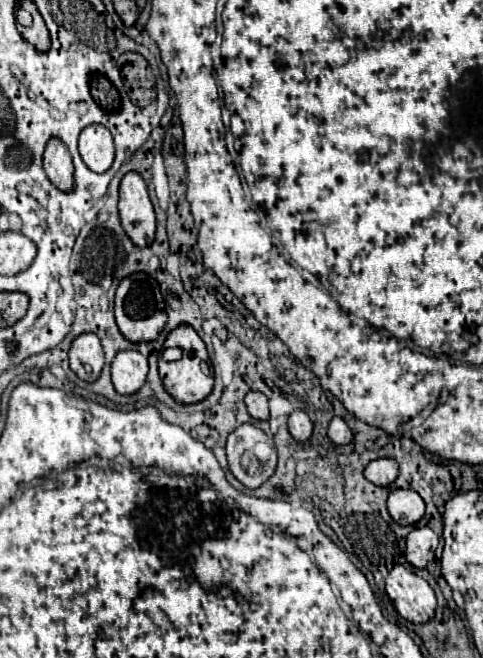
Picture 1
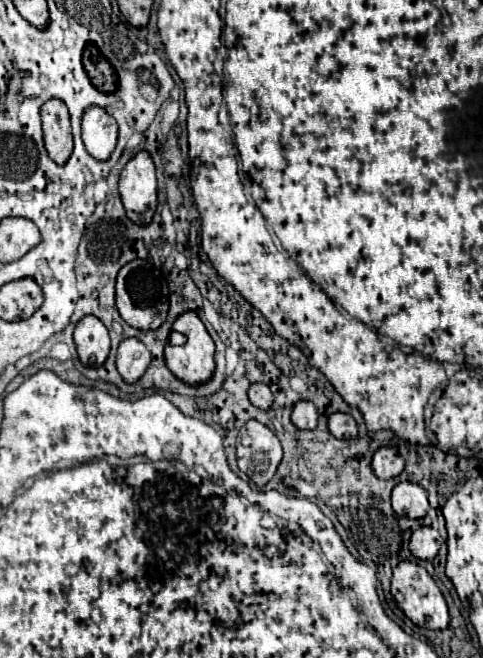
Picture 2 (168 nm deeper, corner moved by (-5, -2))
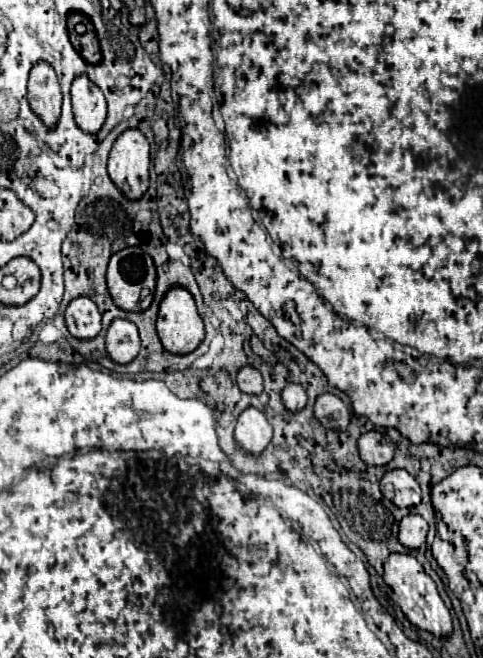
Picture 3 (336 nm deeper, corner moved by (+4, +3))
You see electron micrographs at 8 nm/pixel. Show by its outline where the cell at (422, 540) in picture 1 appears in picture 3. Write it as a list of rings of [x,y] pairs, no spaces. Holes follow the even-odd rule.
[[[407,514],[399,522],[399,542],[411,550],[417,550],[425,544],[427,536],[427,522],[419,514]]]

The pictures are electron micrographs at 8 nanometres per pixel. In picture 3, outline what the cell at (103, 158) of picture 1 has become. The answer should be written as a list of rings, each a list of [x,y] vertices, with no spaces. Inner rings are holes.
[[[81,74],[73,80],[71,86],[71,100],[73,100],[73,114],[77,124],[83,130],[99,130],[107,118],[107,102],[99,86],[95,86],[87,74]]]

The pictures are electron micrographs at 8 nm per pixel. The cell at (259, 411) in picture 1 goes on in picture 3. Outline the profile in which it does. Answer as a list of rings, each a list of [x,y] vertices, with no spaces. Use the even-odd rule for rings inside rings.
[[[243,366],[237,372],[237,386],[245,394],[261,394],[261,390],[263,390],[263,376],[261,376],[261,372],[257,368]]]

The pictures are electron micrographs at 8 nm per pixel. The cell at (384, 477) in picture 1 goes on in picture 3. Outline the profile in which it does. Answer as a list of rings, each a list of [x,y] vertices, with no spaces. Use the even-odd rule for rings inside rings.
[[[377,430],[361,434],[357,448],[359,448],[361,460],[371,466],[385,466],[395,452],[395,444],[391,442],[391,438]]]

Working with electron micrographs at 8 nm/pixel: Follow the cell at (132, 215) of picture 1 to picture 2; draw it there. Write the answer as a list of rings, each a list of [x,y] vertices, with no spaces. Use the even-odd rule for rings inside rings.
[[[140,151],[120,173],[120,197],[132,223],[144,227],[156,211],[156,171],[150,155]]]

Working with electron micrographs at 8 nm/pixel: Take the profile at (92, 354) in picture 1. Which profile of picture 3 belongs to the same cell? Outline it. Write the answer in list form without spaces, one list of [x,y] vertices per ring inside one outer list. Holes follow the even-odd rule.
[[[79,296],[67,304],[65,322],[75,338],[95,338],[101,330],[101,314],[89,296]]]

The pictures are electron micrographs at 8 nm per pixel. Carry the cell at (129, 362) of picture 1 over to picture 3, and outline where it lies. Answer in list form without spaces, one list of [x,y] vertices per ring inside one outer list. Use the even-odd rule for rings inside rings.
[[[115,318],[105,336],[107,354],[117,364],[129,364],[141,348],[137,326],[125,318]]]

